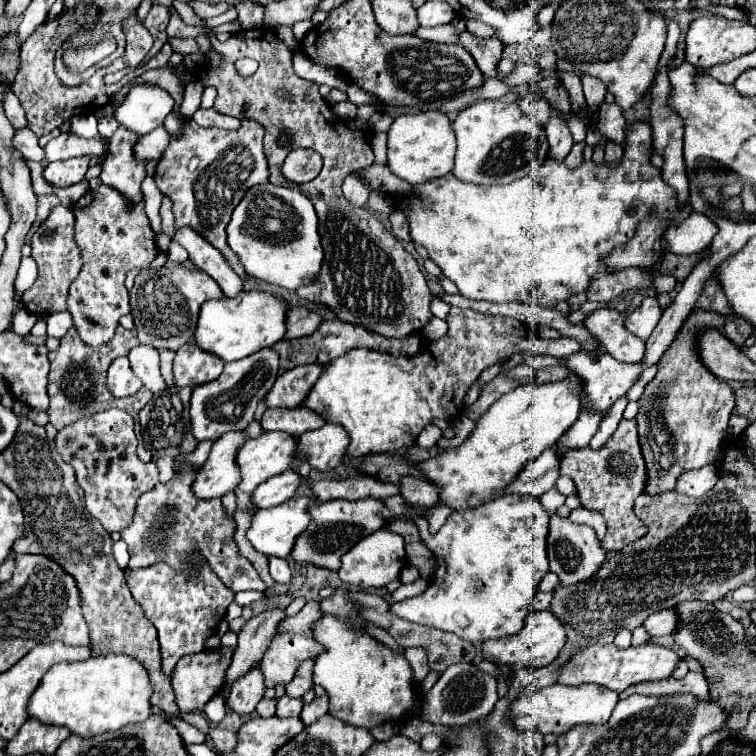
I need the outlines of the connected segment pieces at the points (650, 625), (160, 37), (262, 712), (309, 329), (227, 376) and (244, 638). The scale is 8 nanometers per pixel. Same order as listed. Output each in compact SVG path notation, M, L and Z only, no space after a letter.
M672 609L660 611L660 613L652 613L646 621L644 621L644 629L652 635L652 637L662 637L662 635L670 635L674 633L674 629L678 629L678 615Z
M152 5L150 13L148 13L146 19L142 21L142 25L152 33L154 40L150 50L150 58L156 55L166 40L168 40L166 25L168 25L169 19L170 13L166 13L166 9L162 9L162 5Z
M262 699L256 707L256 713L260 717L272 717L276 715L276 699Z
M294 307L288 311L286 317L286 339L294 337L306 337L318 329L318 325L324 321L320 311L312 311L308 307Z
M262 349L244 357L242 361L230 361L224 365L222 375L216 381L198 385L190 399L190 419L198 441L218 439L228 431L246 429L254 421L254 411L260 399L268 395L278 377L278 353L272 349Z
M274 607L256 617L252 617L238 633L238 649L232 655L232 663L226 671L226 683L234 683L238 675L260 663L264 651L278 633L278 625L286 619L286 609Z

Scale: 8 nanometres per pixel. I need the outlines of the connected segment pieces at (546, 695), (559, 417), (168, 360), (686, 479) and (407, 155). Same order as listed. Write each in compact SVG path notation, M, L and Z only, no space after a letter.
M556 683L550 687L542 687L542 689L528 686L512 703L510 719L518 731L538 729L540 733L560 735L578 723L580 725L606 723L616 703L618 703L618 693L614 693L612 689L600 687L600 685L590 685L590 683L578 685L578 687L568 687L568 685Z
M572 373L566 379L560 381L552 381L552 383L526 383L520 385L516 389L512 389L510 393L502 395L480 419L478 425L474 427L474 431L470 433L470 437L454 449L444 451L442 455L430 457L428 461L418 463L420 469L432 479L432 483L436 483L440 487L440 501L446 503L450 509L470 509L470 507L478 507L494 497L500 495L500 491L516 477L516 473L524 467L526 461L536 459L546 447L554 445L558 441L558 437L570 427L574 425L574 421L580 415L582 409L582 393L584 391L584 381Z
M160 351L160 361L162 361L162 377L166 385L174 385L174 375L172 375L172 361L174 361L174 351Z
M710 464L700 469L685 471L678 481L675 490L688 497L702 497L716 485L719 479L718 468L715 464Z
M420 111L416 115L398 115L388 129L388 167L390 171L408 181L420 185L422 181L442 177L452 171L456 153L456 137L452 121L442 111Z

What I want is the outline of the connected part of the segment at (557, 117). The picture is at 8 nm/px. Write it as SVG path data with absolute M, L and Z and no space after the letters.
M550 109L550 119L544 125L548 143L550 143L550 157L558 157L560 161L566 157L566 153L570 153L572 147L572 135L570 129L566 125L566 119L562 117L562 113L558 109Z

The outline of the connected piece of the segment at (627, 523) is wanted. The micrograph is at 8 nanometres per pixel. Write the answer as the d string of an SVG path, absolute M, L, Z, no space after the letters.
M622 419L610 441L600 447L598 451L592 449L572 449L562 457L560 473L568 475L576 483L576 491L580 503L586 509L594 509L602 513L608 525L608 533L602 539L604 549L608 551L622 551L626 545L638 541L646 535L646 525L634 515L634 501L648 483L648 471L642 457L636 421Z

